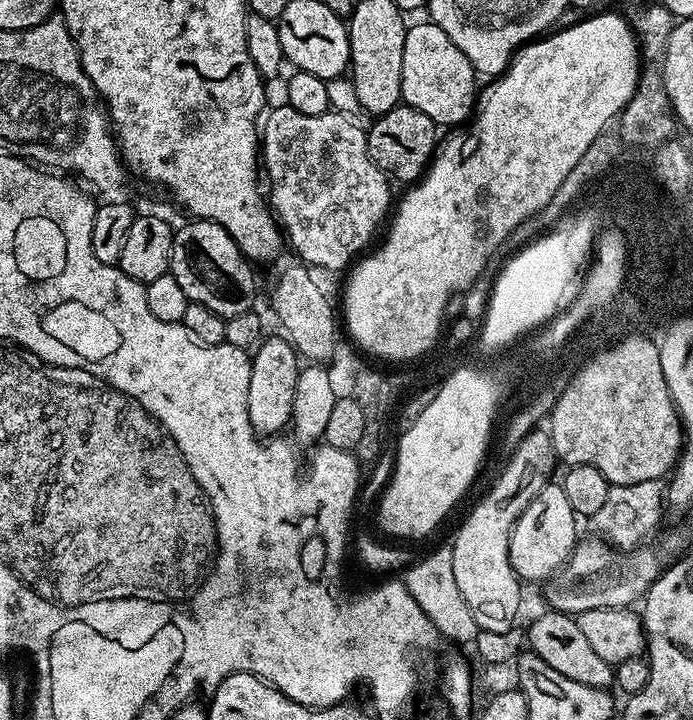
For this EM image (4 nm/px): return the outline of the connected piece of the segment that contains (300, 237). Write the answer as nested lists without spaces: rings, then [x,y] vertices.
[[[281,106],[281,108],[274,109],[272,113],[270,112],[262,120],[262,168],[266,173],[267,179],[269,176],[276,183],[272,188],[272,196],[270,192],[270,207],[276,214],[277,221],[282,227],[287,243],[290,245],[290,248],[293,248],[300,255],[297,257],[313,269],[344,267],[347,269],[369,247],[367,244],[375,238],[376,231],[380,228],[380,223],[382,223],[382,228],[386,217],[389,215],[390,205],[393,203],[392,192],[388,189],[388,184],[390,185],[389,177],[385,176],[382,169],[372,161],[368,153],[368,133],[363,127],[360,129],[350,117],[343,116],[342,113],[335,112],[335,110],[329,110],[322,114],[298,114],[298,110]]]

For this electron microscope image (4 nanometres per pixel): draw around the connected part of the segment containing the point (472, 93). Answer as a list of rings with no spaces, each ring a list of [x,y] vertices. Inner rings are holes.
[[[412,24],[402,50],[402,100],[414,110],[422,110],[437,126],[460,124],[473,115],[472,103],[477,103],[478,73],[471,62],[446,38],[446,30],[437,24]]]

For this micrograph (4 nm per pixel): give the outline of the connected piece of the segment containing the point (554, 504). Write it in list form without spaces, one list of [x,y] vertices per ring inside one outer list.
[[[556,482],[547,484],[545,488],[536,495],[534,502],[530,502],[530,506],[526,506],[526,510],[518,518],[518,522],[512,531],[512,538],[510,540],[510,562],[514,566],[514,570],[521,581],[540,580],[539,582],[547,582],[564,567],[564,563],[571,558],[572,550],[578,543],[576,523],[578,523],[576,511],[570,506],[563,487]]]

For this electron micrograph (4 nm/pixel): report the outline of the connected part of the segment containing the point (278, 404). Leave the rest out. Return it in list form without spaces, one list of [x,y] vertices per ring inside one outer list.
[[[280,334],[270,336],[261,339],[251,357],[250,390],[246,394],[248,423],[264,438],[275,437],[277,434],[283,433],[280,432],[283,428],[285,431],[291,425],[294,386],[298,386],[302,367],[301,357],[287,338]]]

